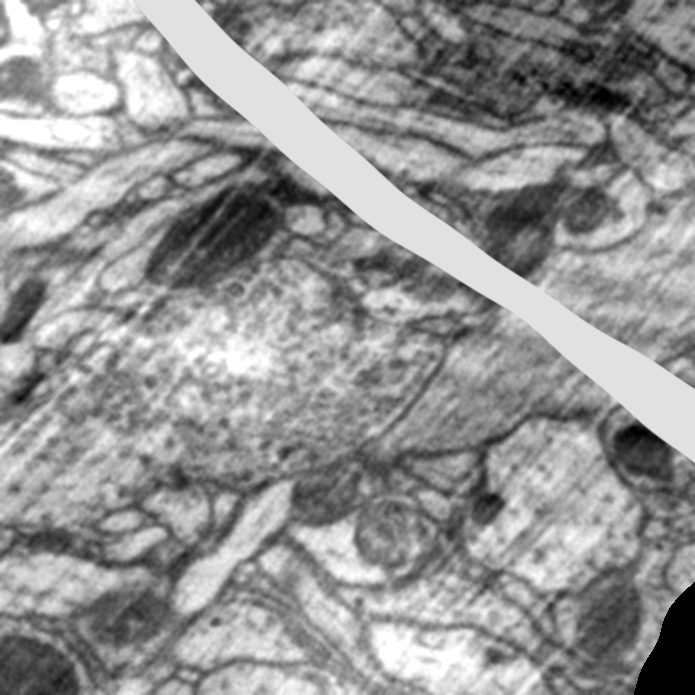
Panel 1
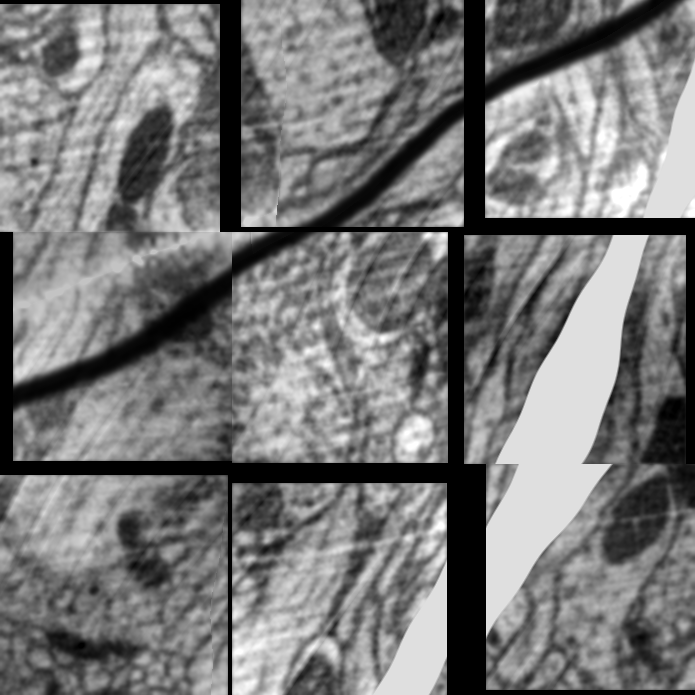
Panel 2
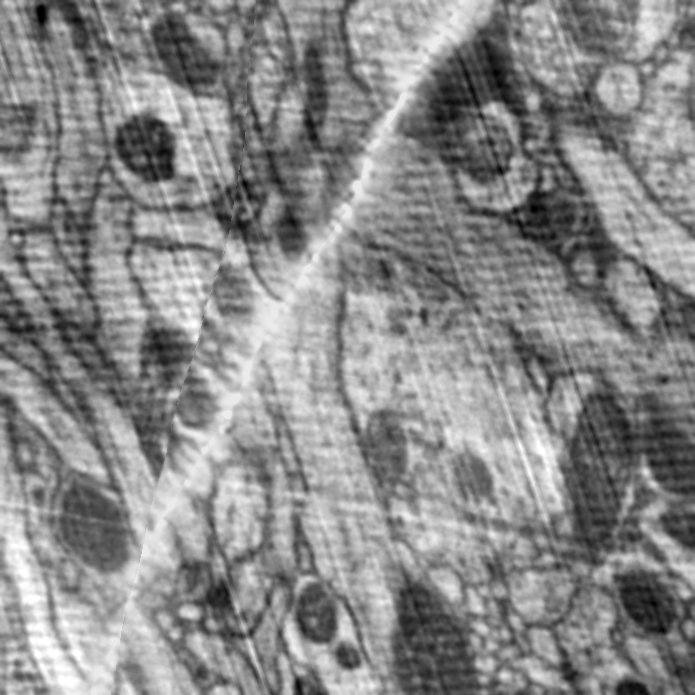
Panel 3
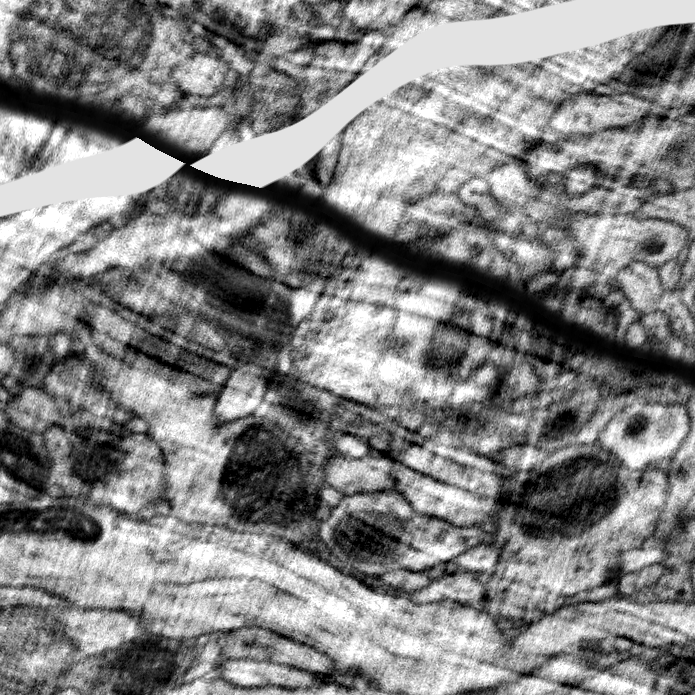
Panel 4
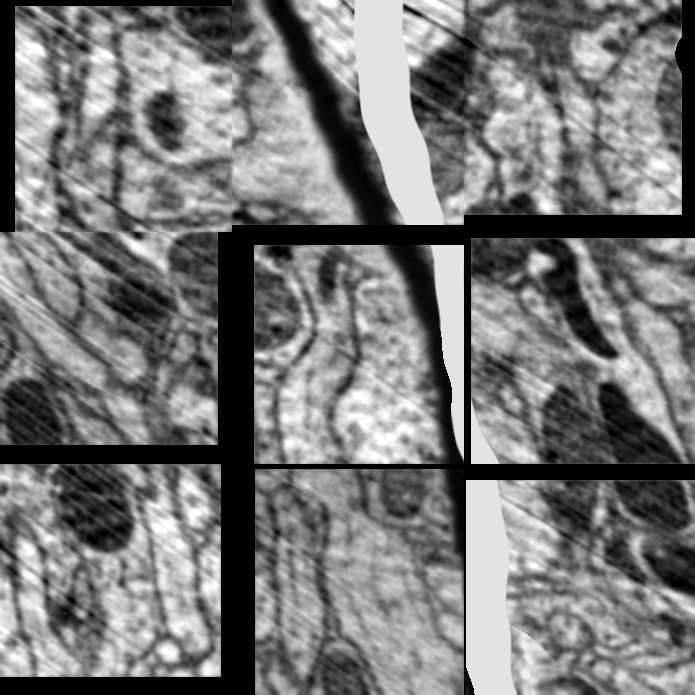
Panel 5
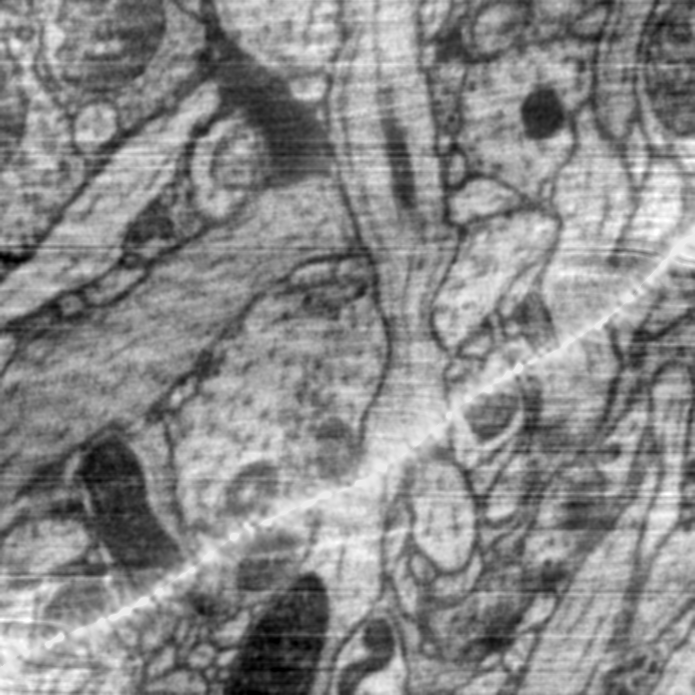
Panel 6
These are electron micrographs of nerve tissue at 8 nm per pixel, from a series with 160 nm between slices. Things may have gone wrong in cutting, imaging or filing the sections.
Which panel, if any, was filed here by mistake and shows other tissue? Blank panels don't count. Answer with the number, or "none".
none

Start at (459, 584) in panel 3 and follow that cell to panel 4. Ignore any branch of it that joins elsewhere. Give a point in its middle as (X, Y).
(641, 282)

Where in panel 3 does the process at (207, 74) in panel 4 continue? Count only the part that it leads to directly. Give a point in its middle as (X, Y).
(618, 90)

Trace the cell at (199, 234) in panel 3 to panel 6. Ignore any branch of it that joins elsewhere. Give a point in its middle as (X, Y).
(477, 197)

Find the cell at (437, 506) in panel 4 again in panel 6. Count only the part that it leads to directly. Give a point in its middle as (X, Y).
(444, 529)

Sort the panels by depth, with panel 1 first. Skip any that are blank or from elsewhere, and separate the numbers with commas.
1, 2, 5, 3, 6, 4

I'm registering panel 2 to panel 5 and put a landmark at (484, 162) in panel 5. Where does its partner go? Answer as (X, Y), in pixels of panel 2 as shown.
(162, 188)

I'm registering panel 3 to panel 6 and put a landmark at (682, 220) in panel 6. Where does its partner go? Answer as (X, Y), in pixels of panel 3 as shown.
(15, 253)

